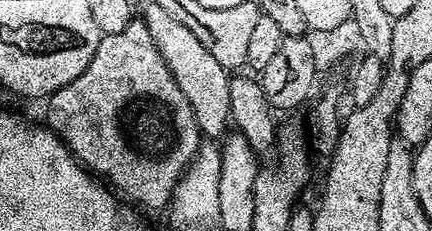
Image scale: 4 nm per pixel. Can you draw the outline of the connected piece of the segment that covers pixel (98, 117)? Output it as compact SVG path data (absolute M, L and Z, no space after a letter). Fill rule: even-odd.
M133 18L132 23L126 25L126 29L122 29L122 33L103 36L98 49L94 49L94 57L90 57L90 65L86 65L82 77L70 81L70 85L66 85L62 89L55 91L53 95L47 96L47 103L47 126L52 128L53 133L66 144L72 151L72 156L83 167L95 173L101 180L107 181L117 192L125 191L138 206L145 207L148 211L161 210L160 212L163 212L171 204L174 189L178 185L180 178L184 176L184 172L187 171L188 166L191 165L192 159L195 157L196 151L201 145L202 136L198 121L194 117L194 109L190 109L190 101L186 101L186 93L182 93L182 89L178 89L178 81L174 81L174 77L170 73L166 61L162 61L162 53L158 53L154 41L150 37L150 29L146 29L143 18Z

